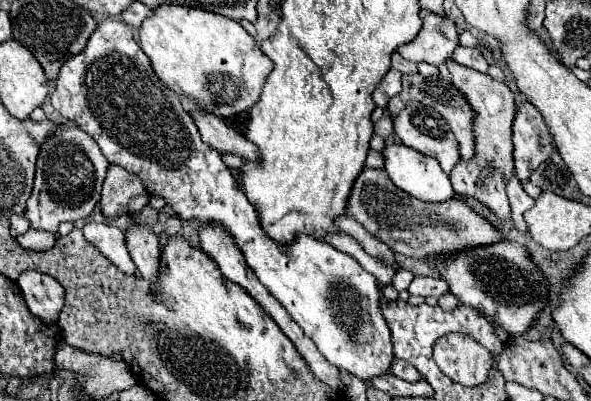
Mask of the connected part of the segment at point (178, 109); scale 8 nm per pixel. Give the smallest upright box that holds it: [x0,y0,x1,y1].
[51,18,393,382]

